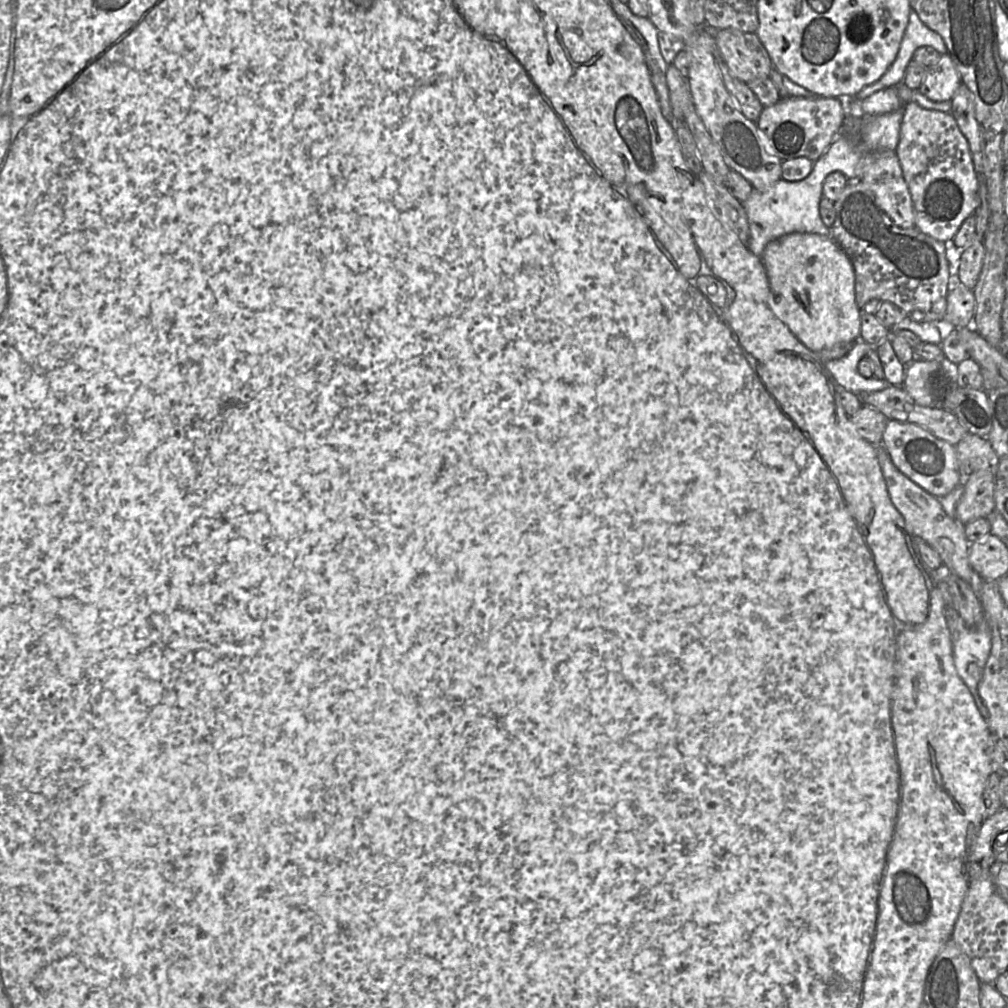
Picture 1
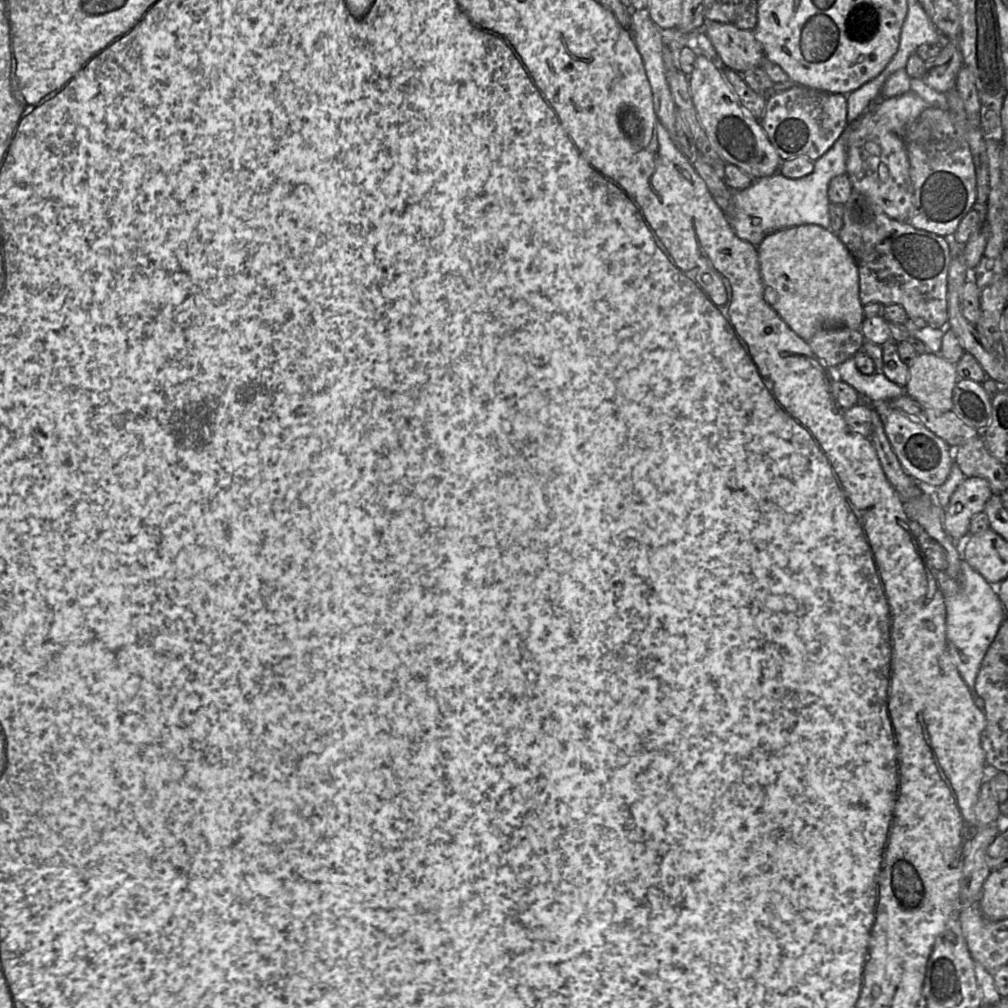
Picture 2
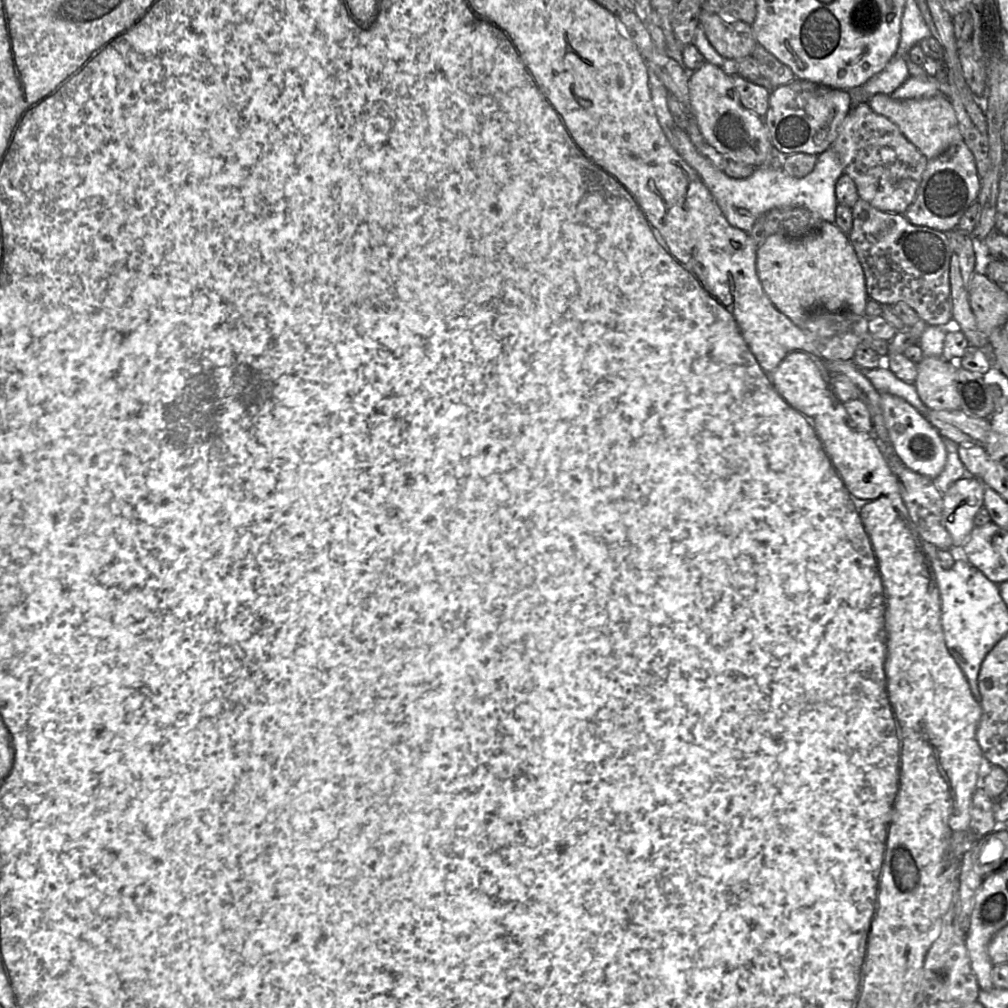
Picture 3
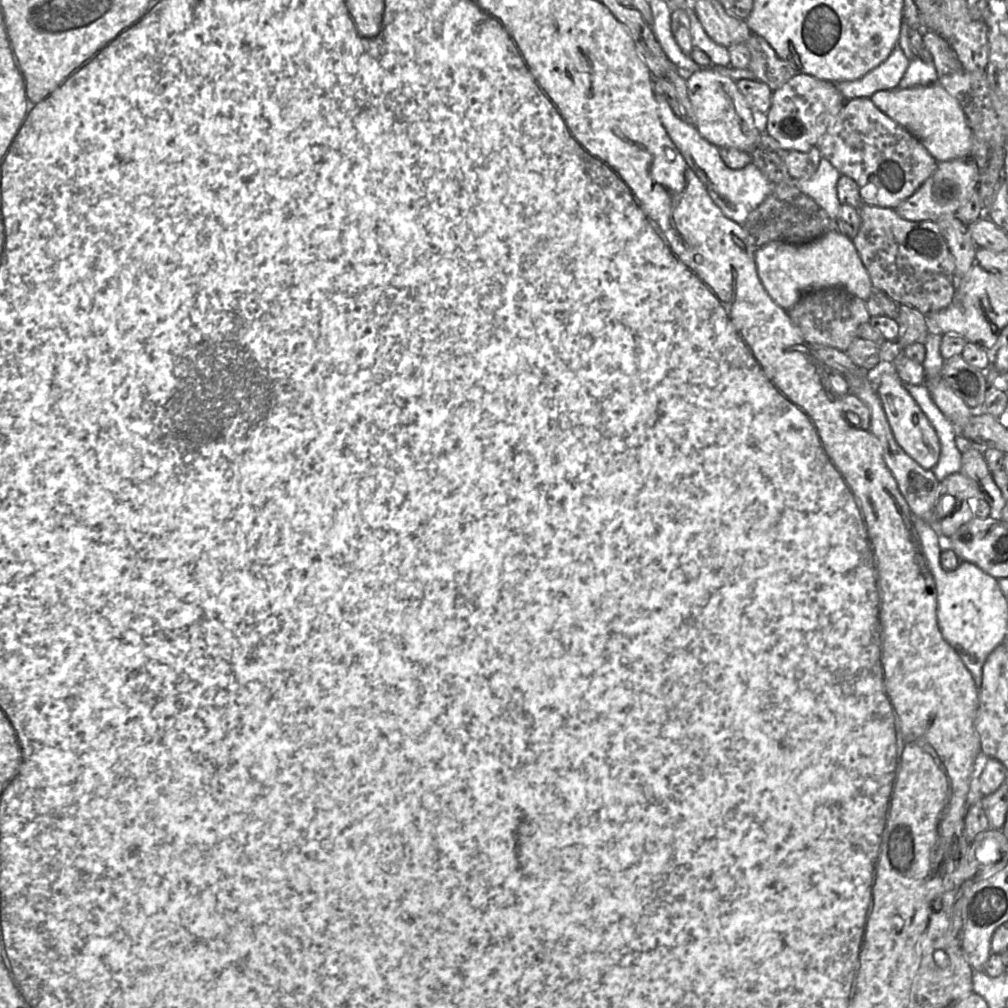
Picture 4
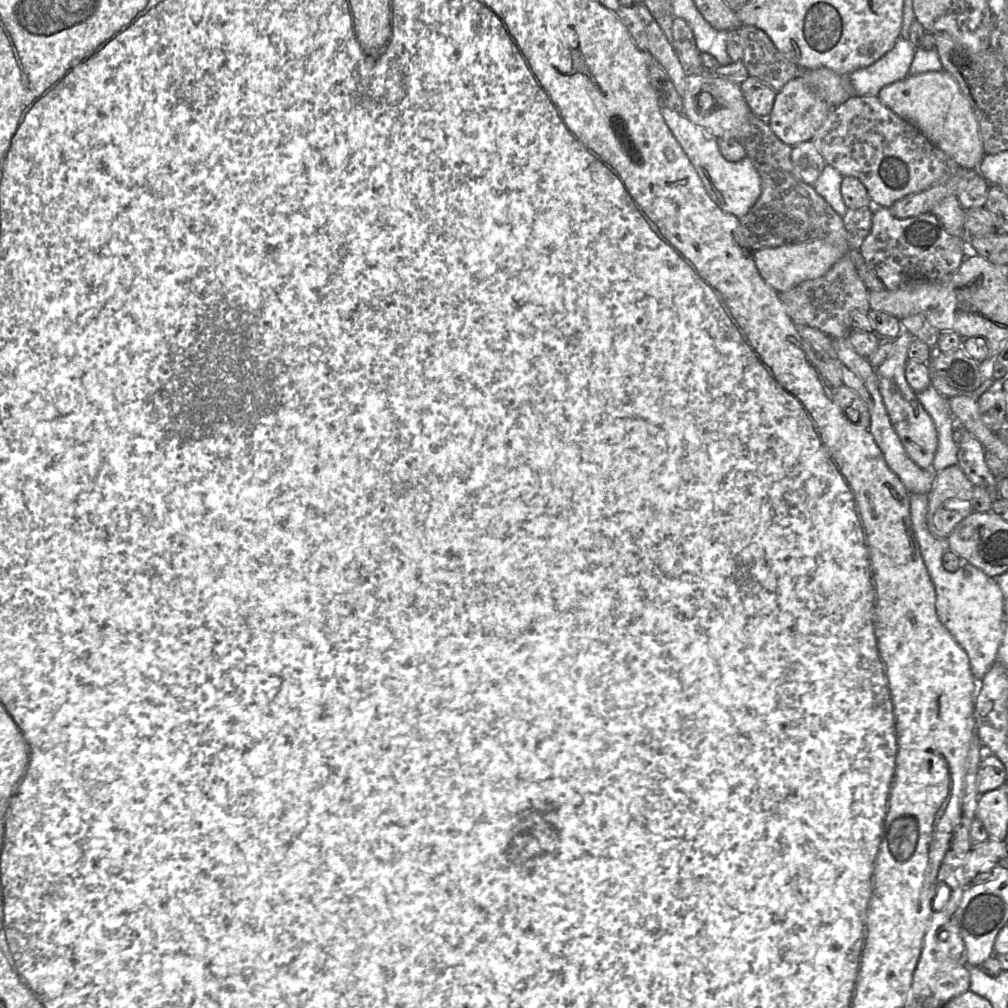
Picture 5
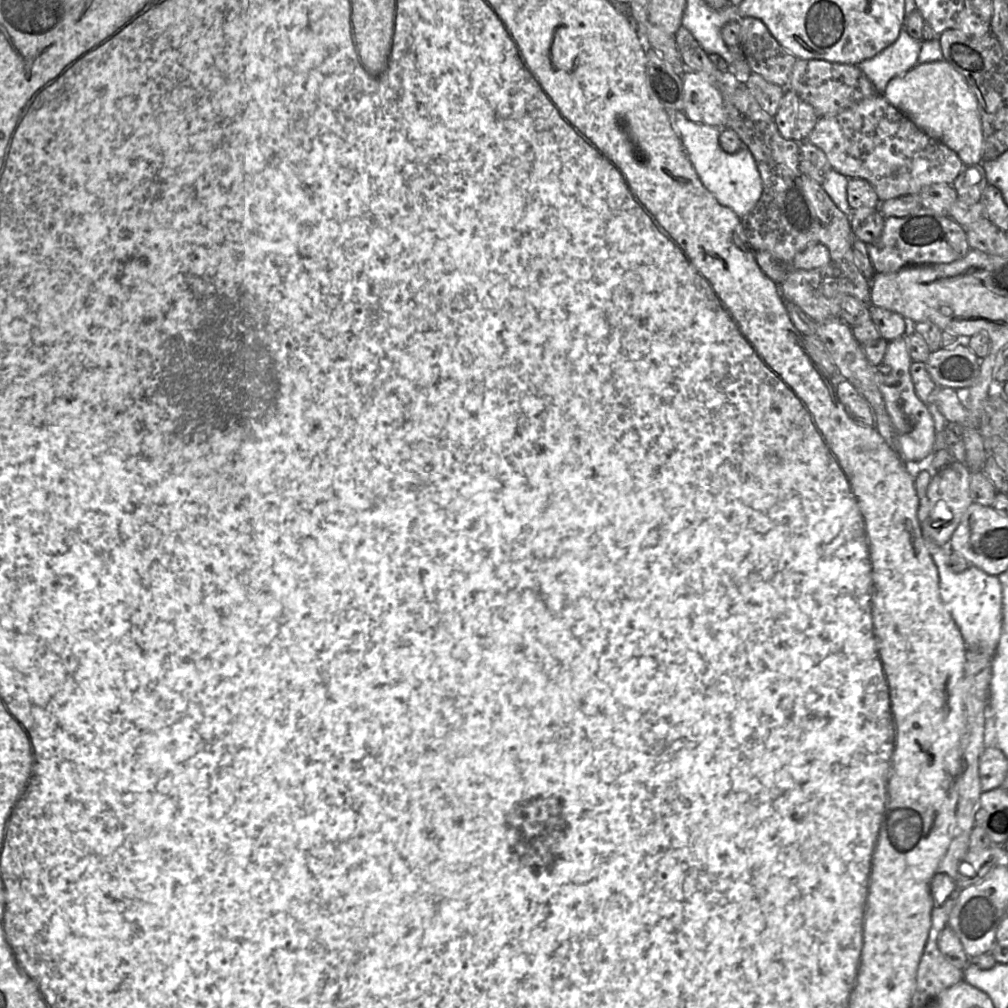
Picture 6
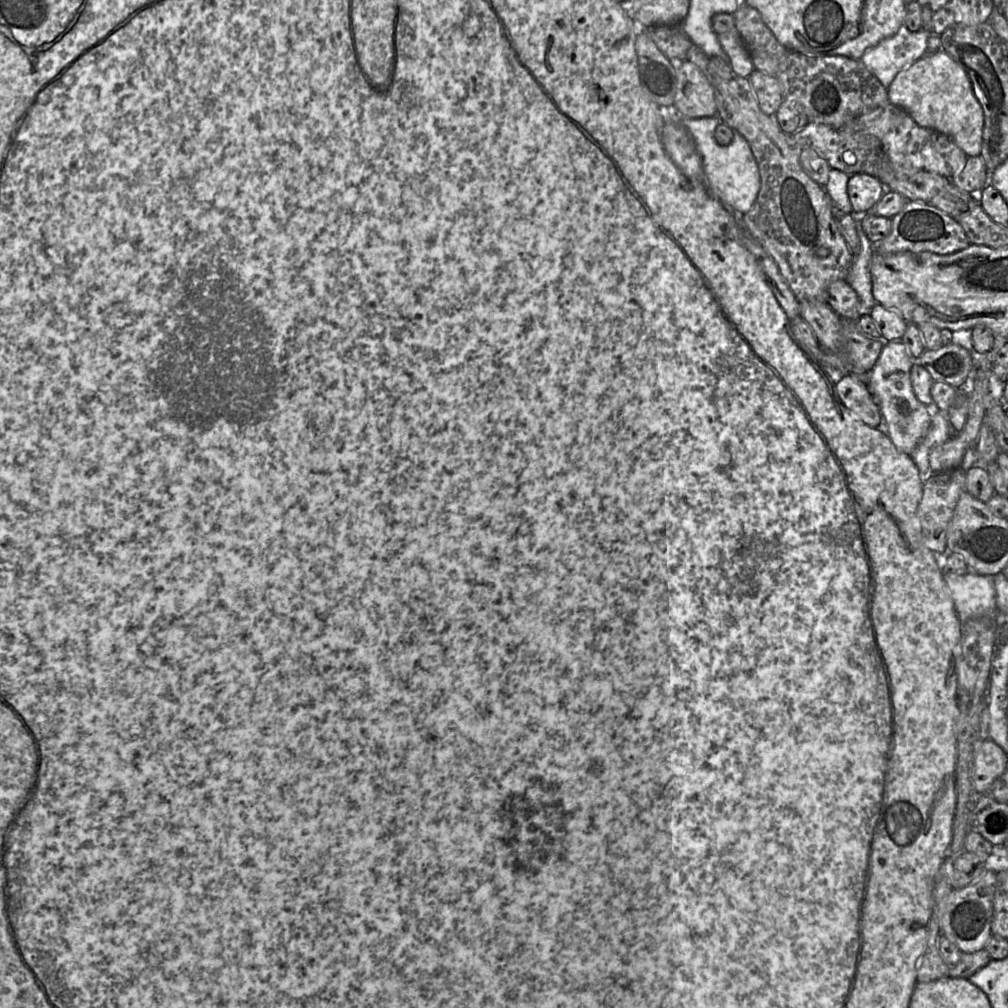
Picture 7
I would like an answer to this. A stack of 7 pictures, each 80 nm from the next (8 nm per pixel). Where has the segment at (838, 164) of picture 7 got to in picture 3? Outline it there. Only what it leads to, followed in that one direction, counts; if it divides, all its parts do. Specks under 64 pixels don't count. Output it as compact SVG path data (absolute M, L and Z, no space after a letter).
M868 101L861 102L851 107L831 148L837 152L844 174L854 181L861 199L881 211L904 214L915 198L928 158L902 134L896 124L887 117L875 113Z

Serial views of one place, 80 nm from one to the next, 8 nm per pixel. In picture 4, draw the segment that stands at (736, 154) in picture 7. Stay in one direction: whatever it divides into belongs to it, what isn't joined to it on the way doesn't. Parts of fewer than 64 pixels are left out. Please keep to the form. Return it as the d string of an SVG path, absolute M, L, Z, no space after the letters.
M655 94L655 98L660 120L668 135L689 167L700 179L713 202L727 218L738 224L743 224L749 214L771 194L770 182L752 162L740 170L728 168L721 159L717 146L706 140L693 124L675 115L662 95Z

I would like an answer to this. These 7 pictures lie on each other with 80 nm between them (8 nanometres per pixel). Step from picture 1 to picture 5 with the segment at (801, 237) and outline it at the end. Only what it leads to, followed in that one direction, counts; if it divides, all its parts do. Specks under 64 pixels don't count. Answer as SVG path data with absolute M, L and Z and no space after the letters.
M825 240L785 244L755 250L753 253L756 267L764 281L777 293L790 290L810 279L823 276L842 256L842 251Z

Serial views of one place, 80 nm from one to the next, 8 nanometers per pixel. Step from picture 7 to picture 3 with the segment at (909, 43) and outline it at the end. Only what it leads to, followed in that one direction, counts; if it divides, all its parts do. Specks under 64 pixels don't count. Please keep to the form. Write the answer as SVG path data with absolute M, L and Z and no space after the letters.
M892 57L883 70L873 75L864 84L859 87L854 87L847 90L851 97L851 107L854 102L867 102L869 99L877 93L883 93L890 95L900 85L902 85L906 79L910 76L908 66L903 57Z

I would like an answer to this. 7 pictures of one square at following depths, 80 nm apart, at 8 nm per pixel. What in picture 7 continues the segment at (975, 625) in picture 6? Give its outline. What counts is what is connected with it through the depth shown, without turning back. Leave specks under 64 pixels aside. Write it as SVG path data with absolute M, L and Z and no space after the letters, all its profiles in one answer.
M973 571L964 575L943 572L961 623L974 618L995 621L997 616L996 592L993 576Z

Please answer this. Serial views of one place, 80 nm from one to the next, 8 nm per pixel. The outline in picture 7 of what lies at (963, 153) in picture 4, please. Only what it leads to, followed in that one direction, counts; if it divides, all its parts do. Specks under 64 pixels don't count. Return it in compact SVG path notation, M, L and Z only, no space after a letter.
M944 50L927 52L910 67L901 70L895 76L887 92L890 103L906 111L919 126L949 136L967 156L981 154L984 127L983 109L974 94L967 73Z

